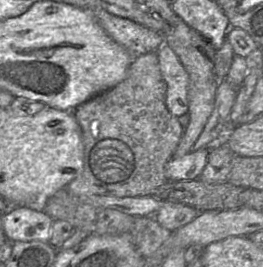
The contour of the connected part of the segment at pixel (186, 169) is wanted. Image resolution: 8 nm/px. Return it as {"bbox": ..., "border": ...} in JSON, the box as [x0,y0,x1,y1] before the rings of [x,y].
{"bbox":[165,147,209,181],"border":[[[209,147],[189,151],[183,156],[171,158],[165,165],[168,181],[191,181],[201,175],[209,155]]]}

